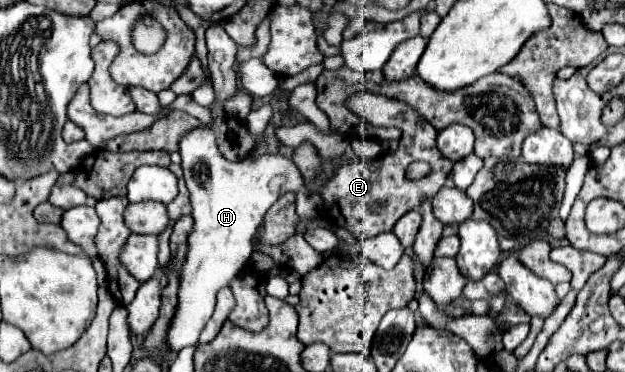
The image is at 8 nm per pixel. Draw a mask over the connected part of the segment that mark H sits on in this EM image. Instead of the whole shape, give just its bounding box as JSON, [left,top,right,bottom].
[167,121,323,353]

